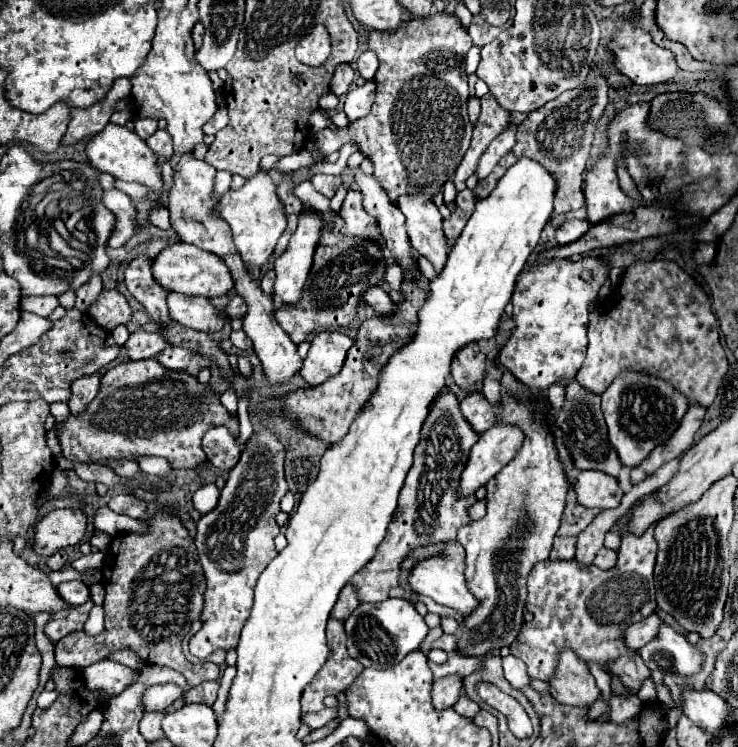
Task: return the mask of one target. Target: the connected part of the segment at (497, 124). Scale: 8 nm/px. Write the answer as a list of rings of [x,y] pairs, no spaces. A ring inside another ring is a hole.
[[[486,94],[480,98],[482,102],[482,112],[480,118],[474,126],[474,134],[472,134],[472,142],[470,148],[466,152],[466,156],[462,158],[456,176],[454,176],[454,186],[456,190],[464,190],[466,188],[466,178],[474,174],[476,162],[480,158],[480,154],[484,152],[484,148],[500,134],[504,132],[504,128],[508,128],[512,124],[512,114],[504,108],[500,108],[500,104],[496,102],[496,98],[492,94]]]

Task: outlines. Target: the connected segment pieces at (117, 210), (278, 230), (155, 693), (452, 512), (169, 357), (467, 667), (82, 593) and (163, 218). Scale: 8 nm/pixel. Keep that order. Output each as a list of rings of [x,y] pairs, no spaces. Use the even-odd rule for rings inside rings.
[[[112,188],[112,190],[108,190],[104,194],[104,204],[118,218],[116,228],[114,228],[114,232],[112,232],[110,240],[108,240],[108,246],[110,248],[120,248],[132,238],[132,234],[136,230],[136,216],[138,216],[138,212],[136,212],[132,200],[124,192],[120,192],[116,188]]]
[[[258,170],[256,176],[248,178],[240,190],[230,190],[228,194],[224,194],[218,200],[212,214],[228,222],[232,242],[244,264],[250,268],[260,268],[268,262],[268,258],[276,248],[278,238],[286,230],[286,218],[282,212],[282,204],[276,196],[276,186],[272,184],[270,176],[264,170]]]
[[[176,684],[170,686],[150,686],[142,696],[144,712],[164,712],[176,698],[182,696],[182,690]]]
[[[444,390],[432,402],[424,428],[420,432],[414,464],[404,480],[404,488],[400,490],[398,508],[388,526],[388,534],[380,542],[376,556],[350,580],[350,584],[354,584],[358,590],[360,603],[387,600],[390,590],[400,586],[400,564],[412,550],[430,544],[452,542],[456,538],[456,532],[464,524],[472,522],[468,508],[476,502],[476,496],[456,496],[456,488],[460,488],[460,472],[464,472],[464,464],[468,464],[468,452],[478,438],[480,434],[472,432],[472,424],[464,420],[456,394]]]
[[[168,346],[164,352],[160,352],[158,360],[166,368],[174,368],[174,370],[180,368],[180,370],[184,370],[194,356],[196,356],[196,352],[190,350],[190,348],[184,348],[184,346]]]
[[[450,654],[450,658],[444,664],[434,664],[430,662],[434,678],[442,678],[448,674],[460,674],[462,678],[472,674],[476,668],[480,668],[480,658],[468,658],[460,654]]]
[[[64,582],[64,584],[58,584],[56,588],[60,596],[72,606],[80,606],[90,598],[90,588],[84,582]]]
[[[154,208],[154,212],[150,212],[150,222],[158,228],[170,228],[170,220],[168,220],[168,210],[162,208]]]

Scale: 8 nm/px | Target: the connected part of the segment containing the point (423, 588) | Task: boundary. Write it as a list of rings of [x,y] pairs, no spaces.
[[[452,542],[446,546],[446,550],[440,554],[440,556],[434,556],[426,562],[420,562],[414,566],[412,574],[410,574],[410,586],[414,592],[422,594],[422,596],[428,596],[432,598],[434,602],[442,604],[442,606],[448,606],[448,608],[454,608],[456,612],[468,616],[470,612],[474,612],[480,604],[480,600],[476,600],[476,596],[472,596],[472,592],[468,590],[468,584],[466,584],[466,576],[464,576],[464,570],[466,570],[466,562],[464,562],[464,548],[458,544],[458,542]]]

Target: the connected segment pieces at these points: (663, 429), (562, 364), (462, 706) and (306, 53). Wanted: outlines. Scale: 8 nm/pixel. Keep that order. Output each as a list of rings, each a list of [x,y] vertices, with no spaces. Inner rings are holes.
[[[624,372],[602,394],[602,412],[604,420],[608,422],[608,440],[616,448],[620,462],[628,468],[642,464],[654,446],[658,446],[654,444],[654,436],[672,436],[686,410],[688,400],[676,392],[672,384],[664,384],[664,380],[656,376],[638,372]]]
[[[586,256],[578,262],[550,260],[542,264],[526,264],[524,272],[518,276],[512,296],[512,320],[516,328],[500,350],[500,362],[516,380],[534,392],[544,392],[552,384],[568,384],[574,380],[588,346],[588,306],[598,298],[598,288],[602,288],[608,272],[610,262],[596,256]],[[584,268],[592,270],[592,282],[580,280],[580,272]]]
[[[460,696],[460,698],[458,698],[458,702],[454,704],[454,710],[456,710],[458,714],[462,714],[462,716],[474,718],[474,716],[476,716],[476,712],[478,712],[480,708],[478,708],[478,704],[476,704],[476,702],[472,702],[470,698]]]
[[[314,26],[314,30],[304,36],[296,46],[296,58],[308,66],[320,66],[330,56],[330,36],[324,26]]]

